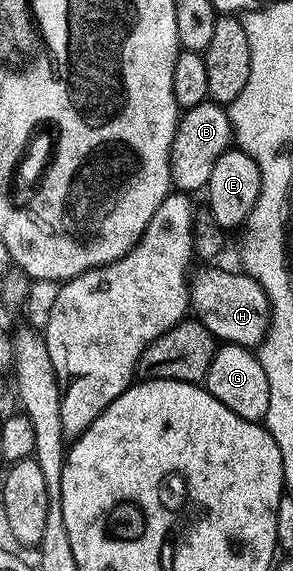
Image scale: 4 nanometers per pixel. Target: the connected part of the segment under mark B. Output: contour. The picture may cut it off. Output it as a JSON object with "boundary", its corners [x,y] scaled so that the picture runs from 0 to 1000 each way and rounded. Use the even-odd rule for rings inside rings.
{"boundary":[[[717,175],[621,194],[611,222],[597,228],[584,261],[584,305],[594,324],[625,336],[689,335],[713,315],[713,301],[771,263],[792,261],[795,226],[788,205],[744,179]]]}

